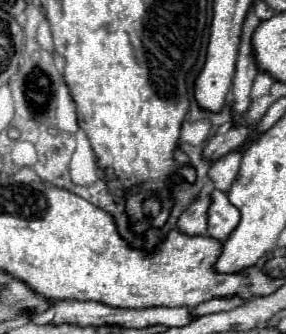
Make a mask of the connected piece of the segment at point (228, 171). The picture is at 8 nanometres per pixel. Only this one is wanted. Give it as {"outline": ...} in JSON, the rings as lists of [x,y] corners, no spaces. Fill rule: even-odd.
{"outline":[[[229,153],[229,155],[225,155],[213,163],[213,167],[209,169],[209,177],[215,183],[215,189],[229,191],[233,179],[237,177],[239,161],[241,161],[241,153]]]}

